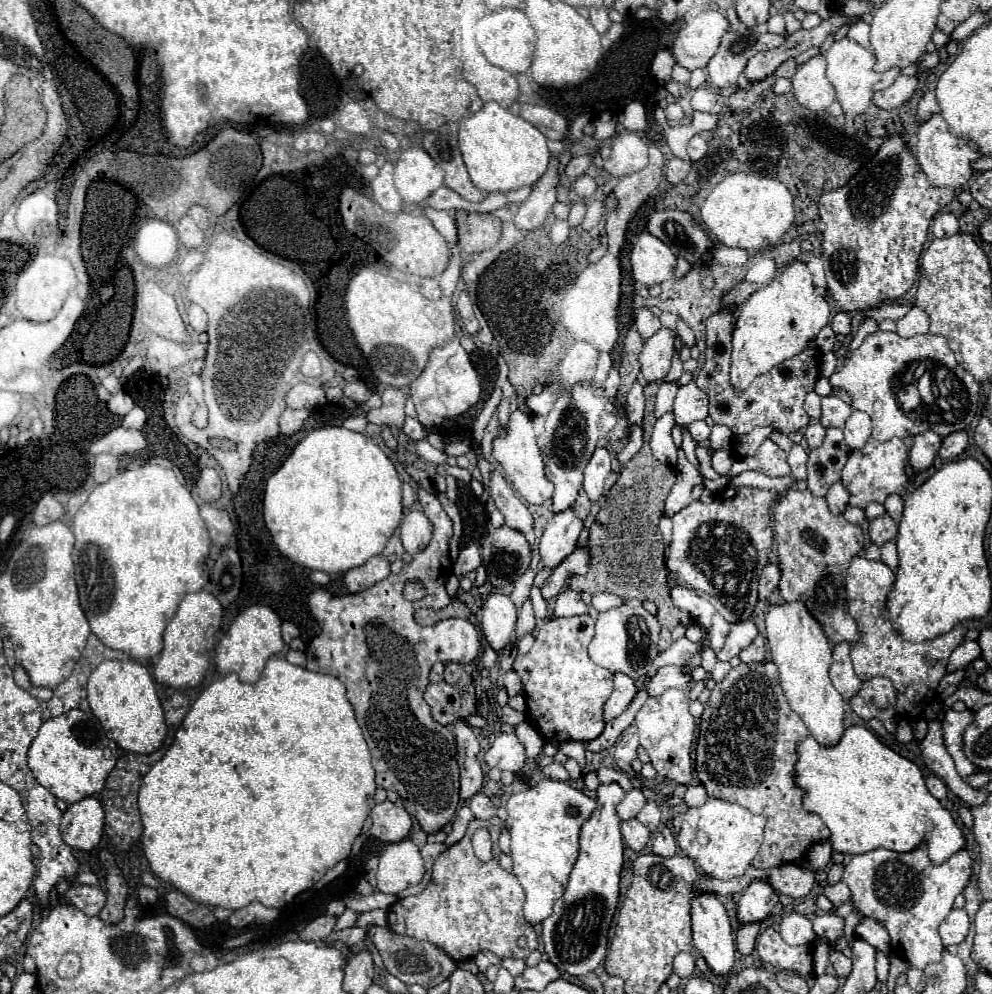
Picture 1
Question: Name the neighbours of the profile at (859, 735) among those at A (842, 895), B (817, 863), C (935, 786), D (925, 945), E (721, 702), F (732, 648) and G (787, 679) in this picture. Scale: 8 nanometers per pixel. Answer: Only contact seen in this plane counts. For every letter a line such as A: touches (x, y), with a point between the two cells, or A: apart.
A: apart
B: touches (831, 845)
C: touches (929, 791)
D: touches (911, 851)
E: touches (805, 791)
F: apart
G: touches (829, 745)

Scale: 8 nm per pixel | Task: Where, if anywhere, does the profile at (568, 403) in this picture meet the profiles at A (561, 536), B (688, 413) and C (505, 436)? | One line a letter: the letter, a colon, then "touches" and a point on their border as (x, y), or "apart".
A: touches (564, 510)
B: apart
C: touches (542, 460)

